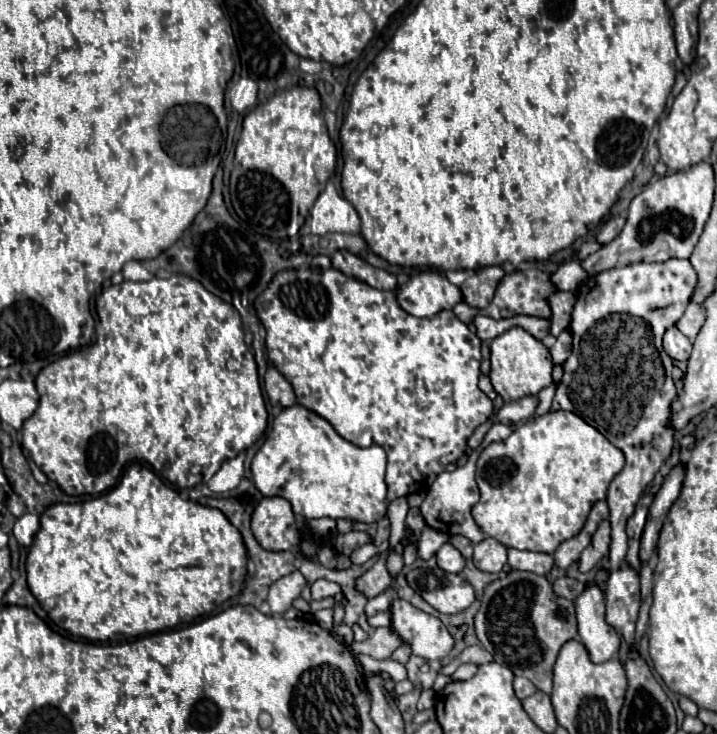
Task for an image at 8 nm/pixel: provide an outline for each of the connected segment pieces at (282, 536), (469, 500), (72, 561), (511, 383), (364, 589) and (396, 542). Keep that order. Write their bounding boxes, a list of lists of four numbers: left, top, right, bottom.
[[252,498,300,552],[420,423,514,544],[26,464,246,642],[490,326,552,400],[356,552,392,600],[387,497,409,556]]

